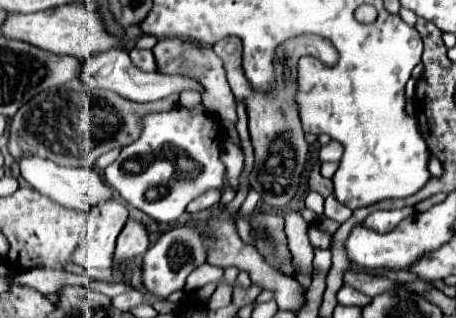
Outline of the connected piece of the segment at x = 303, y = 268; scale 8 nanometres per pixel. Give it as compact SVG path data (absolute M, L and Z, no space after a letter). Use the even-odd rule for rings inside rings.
M288 211L284 215L286 219L286 235L288 235L288 247L292 255L296 257L298 265L298 275L296 279L304 285L310 287L310 269L312 269L312 259L314 259L314 249L308 241L308 223L300 217L298 211Z

